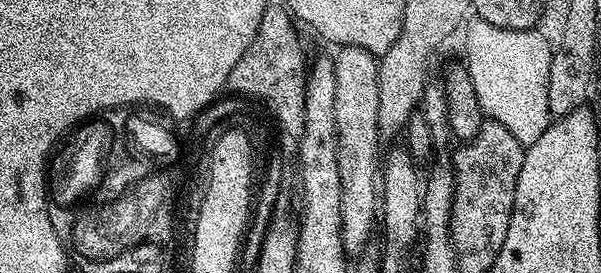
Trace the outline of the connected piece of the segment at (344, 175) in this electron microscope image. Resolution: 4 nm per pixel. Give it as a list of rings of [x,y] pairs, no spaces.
[[[343,46],[334,53],[335,101],[333,118],[337,122],[337,174],[341,174],[341,238],[343,250],[348,257],[360,255],[359,248],[367,244],[371,227],[377,224],[377,205],[381,196],[377,191],[377,181],[381,176],[381,137],[377,126],[377,102],[379,101],[379,60],[369,50],[357,46]]]

